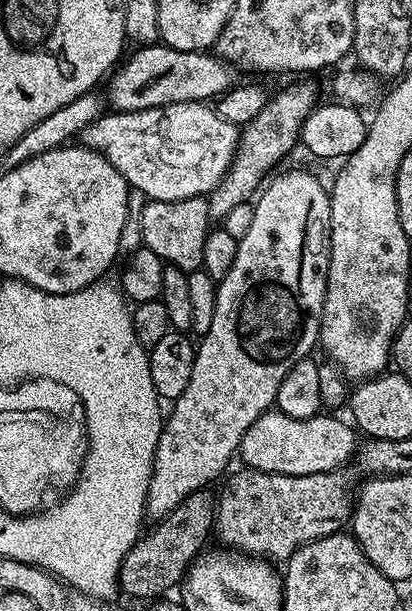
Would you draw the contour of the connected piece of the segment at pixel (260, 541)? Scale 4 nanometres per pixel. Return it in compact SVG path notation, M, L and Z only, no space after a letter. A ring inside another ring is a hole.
M246 467L240 470L240 473L232 472L222 482L223 490L217 493L213 533L216 538L219 536L220 546L271 563L286 563L305 543L313 543L325 535L340 532L338 521L347 523L351 520L353 493L347 490L347 477L343 471L317 475L277 475Z

